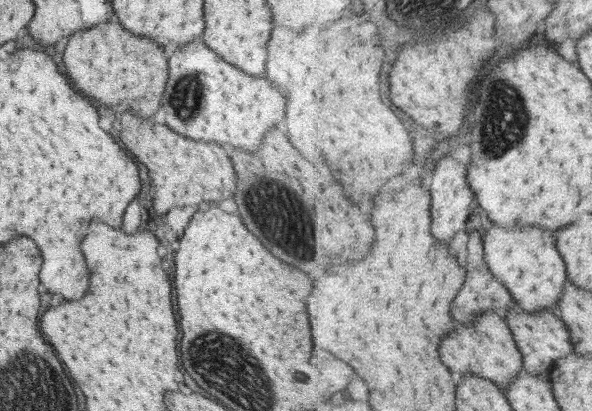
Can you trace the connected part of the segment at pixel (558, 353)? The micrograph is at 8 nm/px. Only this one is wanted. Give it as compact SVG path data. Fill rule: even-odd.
M520 304L510 311L508 317L510 327L515 333L519 348L525 357L525 369L534 375L548 375L552 369L563 359L576 352L571 340L569 324L562 318L558 310L544 309L544 313L528 313Z

